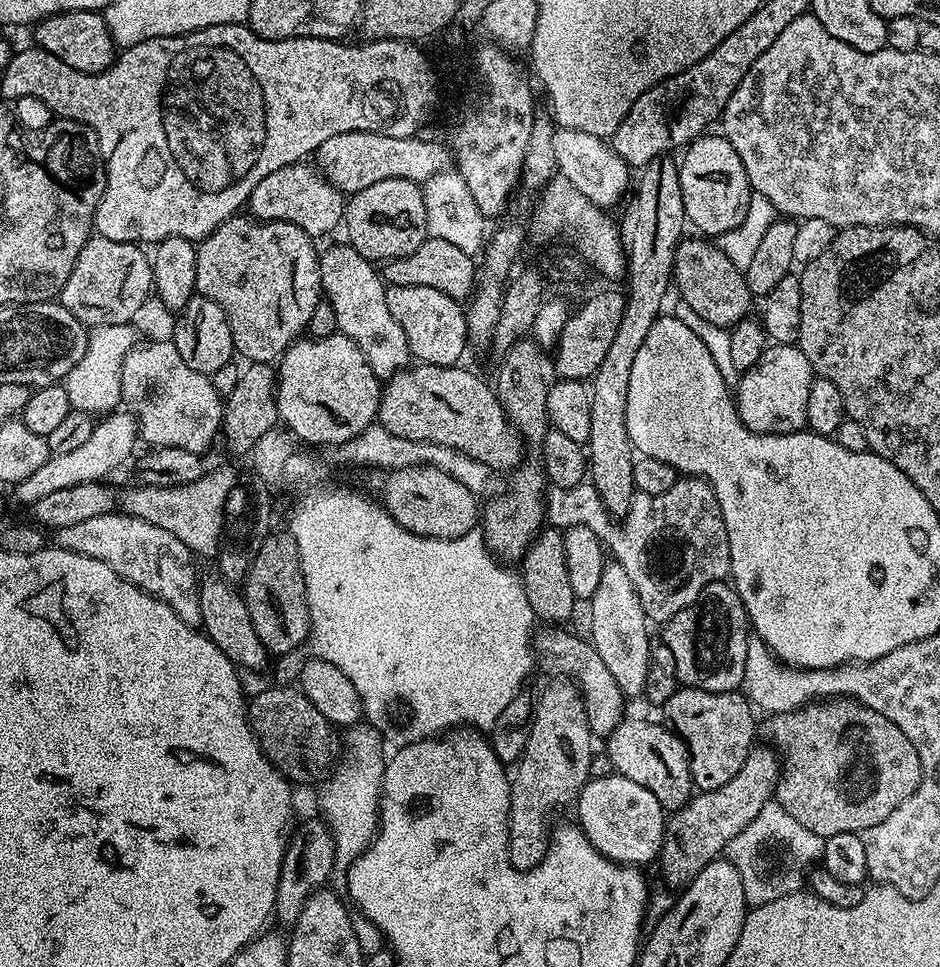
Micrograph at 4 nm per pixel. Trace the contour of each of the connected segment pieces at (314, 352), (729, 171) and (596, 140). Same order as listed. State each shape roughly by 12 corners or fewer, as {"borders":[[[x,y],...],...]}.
{"borders":[[[342,335],[301,338],[276,411],[308,444],[343,445],[380,414],[381,377]],[[723,134],[683,149],[687,223],[718,238],[746,218],[750,185]],[[559,127],[556,169],[577,195],[610,208],[629,166],[603,137]]]}

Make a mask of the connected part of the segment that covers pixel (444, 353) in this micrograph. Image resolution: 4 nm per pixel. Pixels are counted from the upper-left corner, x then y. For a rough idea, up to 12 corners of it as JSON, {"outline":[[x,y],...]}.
{"outline":[[391,286],[386,306],[417,361],[461,363],[461,301],[430,286]]}

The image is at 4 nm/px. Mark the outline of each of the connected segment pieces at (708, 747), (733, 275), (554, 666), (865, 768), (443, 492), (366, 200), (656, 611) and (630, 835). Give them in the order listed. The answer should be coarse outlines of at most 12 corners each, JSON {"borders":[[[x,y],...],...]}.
{"borders":[[[680,686],[663,719],[688,748],[692,783],[718,790],[756,736],[739,691]],[[708,238],[681,239],[683,303],[719,328],[751,313],[744,273]],[[540,626],[534,660],[576,672],[593,737],[625,719],[626,698],[591,639]],[[828,698],[769,719],[775,803],[825,838],[901,811],[919,751]],[[442,470],[387,476],[389,514],[453,540],[477,527],[477,497]],[[402,178],[347,197],[342,224],[367,260],[429,237],[424,189]],[[713,488],[636,492],[600,541],[651,623],[729,577]],[[620,773],[590,778],[574,804],[616,864],[659,857],[666,813]]]}

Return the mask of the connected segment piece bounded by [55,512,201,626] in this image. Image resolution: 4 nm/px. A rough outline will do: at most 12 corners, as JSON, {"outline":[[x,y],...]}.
{"outline":[[115,512],[66,526],[59,547],[106,562],[200,624],[194,554]]}

